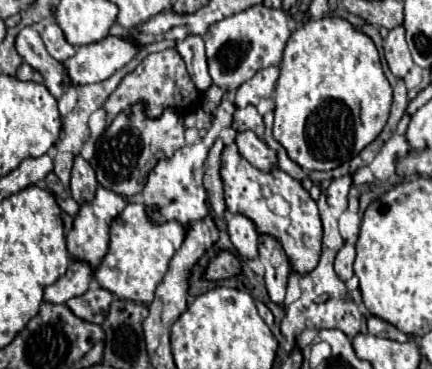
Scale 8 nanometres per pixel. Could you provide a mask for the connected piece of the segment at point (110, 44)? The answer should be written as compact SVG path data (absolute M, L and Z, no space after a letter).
M108 35L100 43L78 47L76 55L66 59L62 65L74 85L100 83L124 67L138 47L120 35Z

